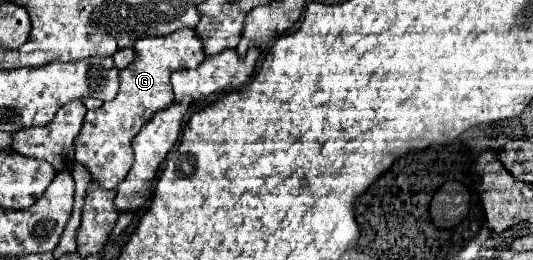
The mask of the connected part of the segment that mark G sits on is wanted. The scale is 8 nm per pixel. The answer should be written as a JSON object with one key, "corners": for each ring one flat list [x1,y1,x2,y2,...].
{"corners":[[177,29,163,37,143,37,135,43,135,61,119,71,119,93,113,101,103,103,99,109,91,109,85,115,79,137,75,139,75,161,83,163,95,181,105,189,115,189,129,173,133,165,131,141,139,129,151,121,151,117,173,103,173,89,169,75,185,67,197,67,205,55,195,29]]}

